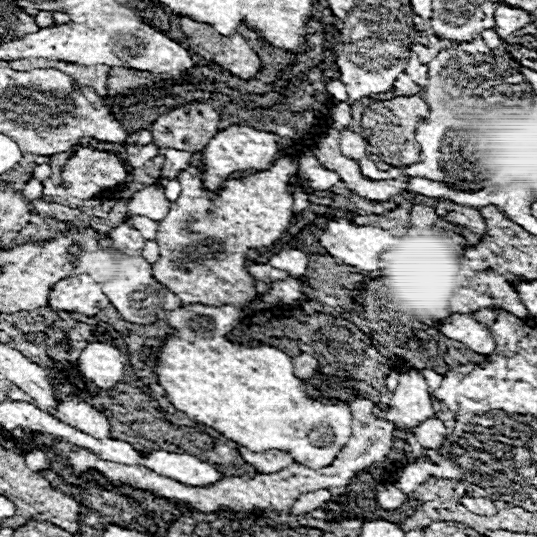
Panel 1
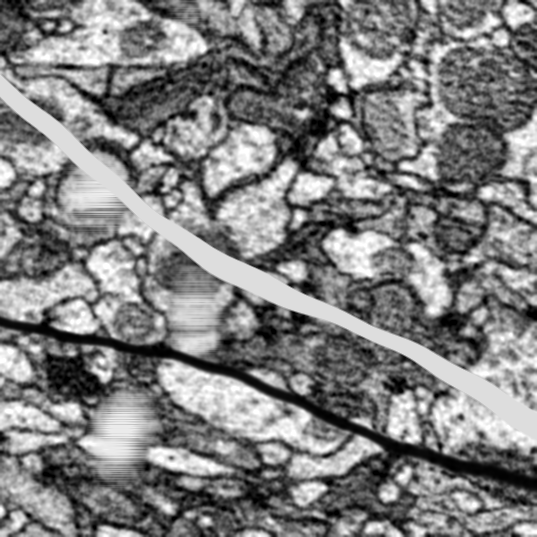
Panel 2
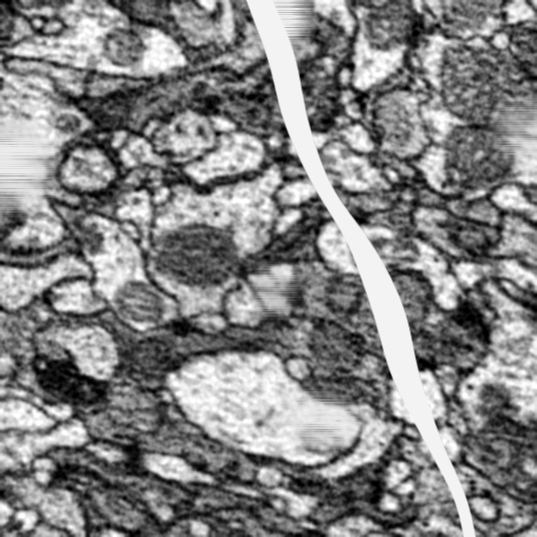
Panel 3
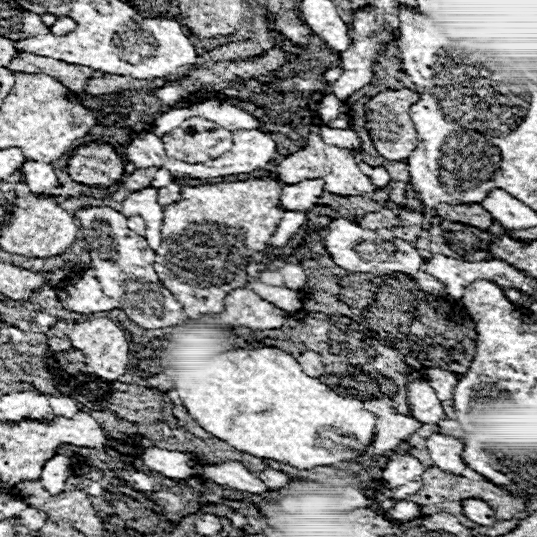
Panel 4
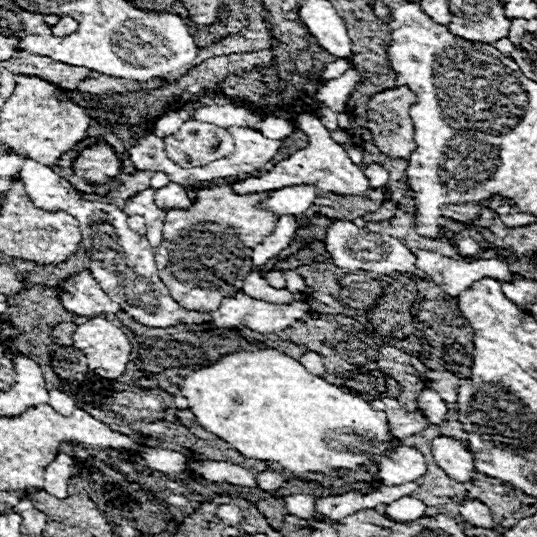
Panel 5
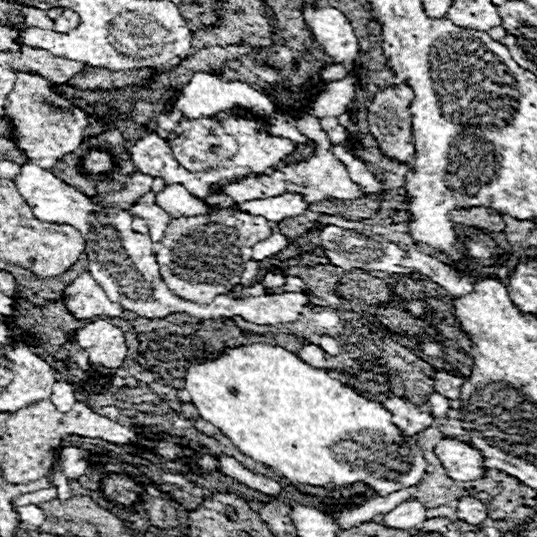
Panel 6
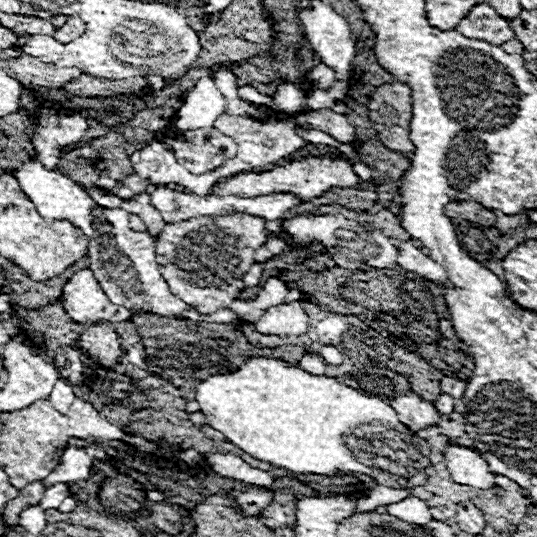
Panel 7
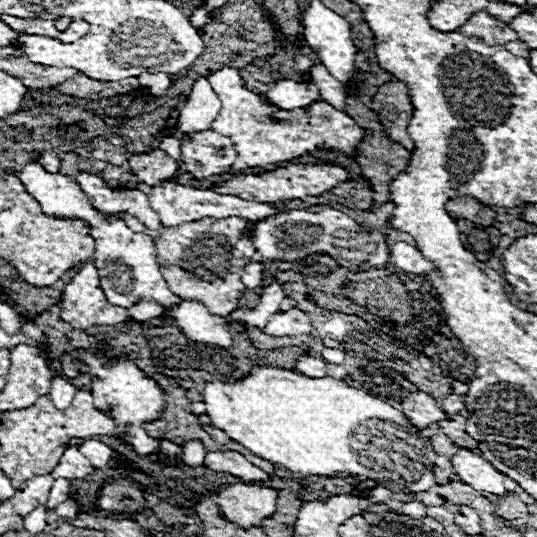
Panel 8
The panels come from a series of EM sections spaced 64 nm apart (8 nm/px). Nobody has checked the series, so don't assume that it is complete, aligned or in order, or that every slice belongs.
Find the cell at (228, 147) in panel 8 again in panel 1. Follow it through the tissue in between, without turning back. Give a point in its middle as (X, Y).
(190, 128)

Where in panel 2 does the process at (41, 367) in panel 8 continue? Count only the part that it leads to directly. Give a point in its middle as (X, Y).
(1, 417)

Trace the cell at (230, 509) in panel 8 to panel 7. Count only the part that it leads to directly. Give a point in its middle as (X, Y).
(252, 503)

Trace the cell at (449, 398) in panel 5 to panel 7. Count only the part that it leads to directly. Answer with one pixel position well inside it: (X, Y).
(453, 387)

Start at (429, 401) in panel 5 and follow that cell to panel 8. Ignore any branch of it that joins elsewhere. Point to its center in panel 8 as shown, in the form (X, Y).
(455, 404)

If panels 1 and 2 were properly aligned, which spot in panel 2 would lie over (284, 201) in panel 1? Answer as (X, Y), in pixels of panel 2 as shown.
(283, 209)

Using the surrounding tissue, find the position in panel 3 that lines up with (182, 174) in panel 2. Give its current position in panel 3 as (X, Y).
(170, 170)

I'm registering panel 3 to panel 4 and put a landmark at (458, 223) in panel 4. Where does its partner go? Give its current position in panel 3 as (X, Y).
(469, 219)

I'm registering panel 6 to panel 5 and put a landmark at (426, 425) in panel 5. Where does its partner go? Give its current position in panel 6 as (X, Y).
(425, 425)

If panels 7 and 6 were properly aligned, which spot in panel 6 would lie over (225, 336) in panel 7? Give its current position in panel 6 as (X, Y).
(219, 326)

